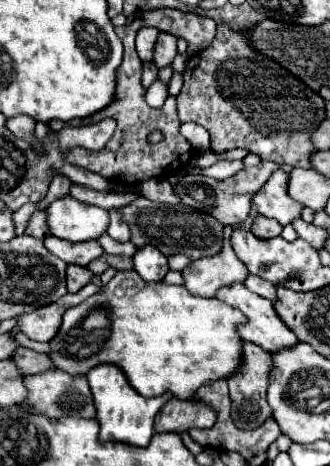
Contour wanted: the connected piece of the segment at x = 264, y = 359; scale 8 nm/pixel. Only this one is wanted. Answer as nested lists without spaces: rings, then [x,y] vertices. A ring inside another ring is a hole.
[[[244,341],[244,367],[242,367],[242,373],[238,373],[238,377],[230,377],[230,381],[228,381],[230,399],[232,399],[230,415],[232,415],[232,421],[238,429],[256,429],[266,419],[272,417],[272,409],[266,401],[270,371],[272,371],[272,355],[266,353],[258,345]]]

